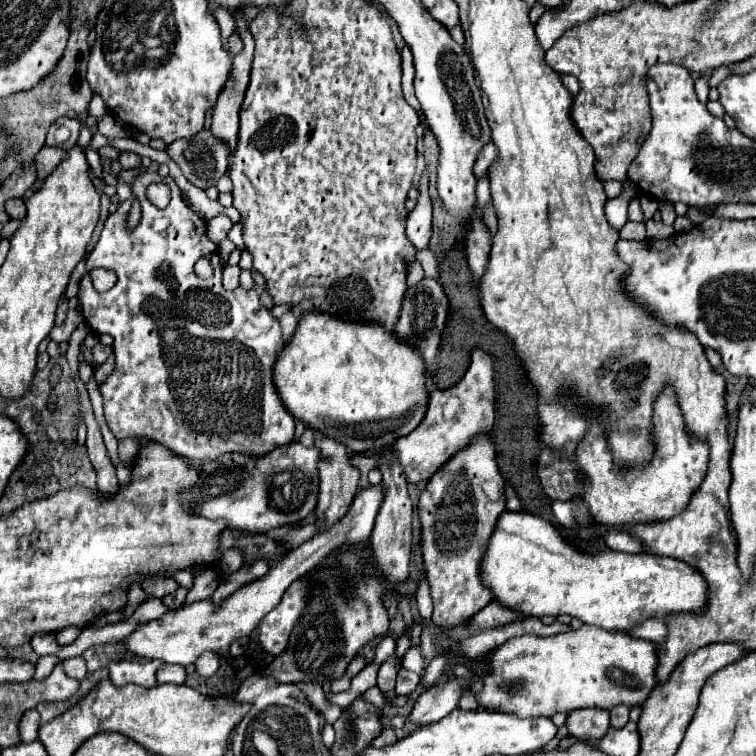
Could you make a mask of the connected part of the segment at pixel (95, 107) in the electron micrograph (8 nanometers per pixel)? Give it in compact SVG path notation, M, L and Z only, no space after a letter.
M94 93L94 95L92 95L92 101L90 101L90 107L88 107L88 113L90 113L90 115L94 115L96 119L100 119L102 115L106 115L106 113L108 113L108 109L106 109L106 105L102 103L102 97L100 97L98 93Z

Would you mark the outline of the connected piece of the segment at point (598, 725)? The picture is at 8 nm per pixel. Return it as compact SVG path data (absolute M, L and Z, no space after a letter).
M582 709L570 711L566 719L566 727L570 735L586 737L586 739L600 739L606 729L610 727L610 715L604 709Z

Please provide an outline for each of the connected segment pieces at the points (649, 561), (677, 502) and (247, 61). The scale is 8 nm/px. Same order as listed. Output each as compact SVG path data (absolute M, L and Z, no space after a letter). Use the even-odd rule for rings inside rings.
M504 511L480 561L480 579L502 607L526 617L570 615L586 625L608 631L628 631L636 623L666 613L702 611L706 583L694 567L648 553L620 553L604 549L596 555L580 553L544 519L530 513Z
M670 389L664 391L654 403L654 439L658 447L648 467L628 473L618 473L612 463L612 453L602 437L604 437L602 425L592 423L588 435L576 449L574 461L554 461L552 455L544 449L544 445L538 459L538 477L546 495L550 499L562 499L562 501L574 495L582 495L596 523L632 525L632 523L670 519L688 505L690 495L706 475L708 447L704 443L694 441L688 435L682 413ZM576 469L584 471L584 479L576 475Z
M236 13L236 29L244 41L244 51L234 57L230 79L220 93L214 107L214 115L212 115L212 135L216 139L222 139L222 143L230 147L230 153L236 151L236 143L238 143L238 129L240 129L238 113L244 101L244 93L248 89L250 65L254 55L254 39L248 31L246 21L238 13Z

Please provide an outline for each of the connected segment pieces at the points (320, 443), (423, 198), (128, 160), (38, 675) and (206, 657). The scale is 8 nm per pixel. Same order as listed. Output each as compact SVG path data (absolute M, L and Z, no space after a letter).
M314 431L314 445L320 449L322 453L322 461L318 465L320 469L320 495L318 495L318 523L322 529L332 527L336 521L340 521L348 507L352 505L352 499L358 493L358 479L360 479L360 471L352 465L352 453L342 447L342 443L322 435L320 431Z
M424 171L424 177L422 177L416 209L410 213L408 223L406 223L406 235L416 249L428 247L428 241L432 237L432 203L430 203L430 197L428 197L426 171Z
M124 151L118 159L120 167L122 169L134 169L134 167L140 167L140 155L138 153L132 153L132 151Z
M55 655L40 657L35 665L35 673L33 679L39 681L45 679L48 675L50 675L52 669L55 667L58 661L60 661L60 659Z
M204 651L198 660L198 663L195 664L195 672L209 678L218 671L218 667L220 667L218 655L216 655L216 653L210 653L210 651Z

